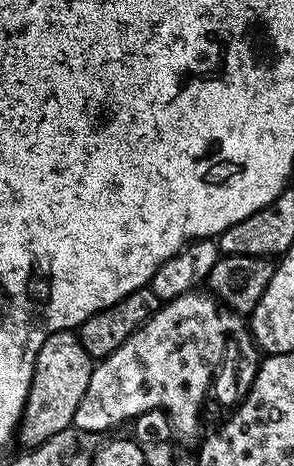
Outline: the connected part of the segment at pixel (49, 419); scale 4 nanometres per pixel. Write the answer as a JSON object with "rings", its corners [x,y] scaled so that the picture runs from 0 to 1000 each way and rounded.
{"rings":[[[252,710],[177,712],[167,725],[153,725],[119,770],[112,811],[58,921],[58,944],[78,951],[82,964],[119,961],[180,940],[180,931],[207,931],[207,923],[252,912],[262,871],[276,871],[276,854],[289,854],[289,828],[303,828],[313,788],[310,764],[289,742],[276,742]]]}

